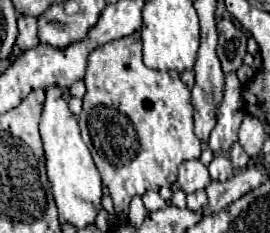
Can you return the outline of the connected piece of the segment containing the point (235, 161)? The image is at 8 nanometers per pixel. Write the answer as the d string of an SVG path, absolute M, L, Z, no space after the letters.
M234 143L230 149L230 161L236 169L244 169L250 163L250 157L244 153L244 149L240 147L240 143Z

